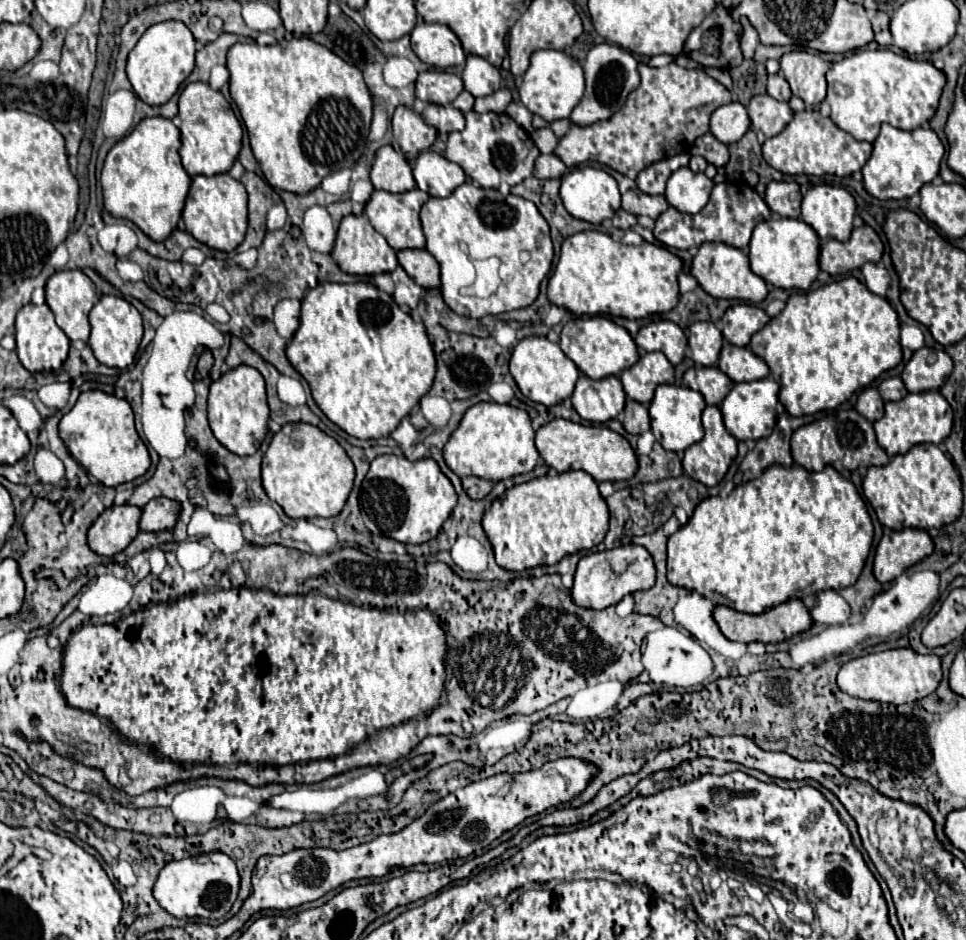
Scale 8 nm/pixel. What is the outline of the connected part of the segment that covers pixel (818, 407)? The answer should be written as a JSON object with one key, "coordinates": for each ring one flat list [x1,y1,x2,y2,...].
{"coordinates":[[846,277,814,291,790,295,786,309,754,333,748,347,770,367,770,375,780,383,780,403,794,417,836,409,840,403,848,401,854,391,870,385,902,361,900,321,896,311,884,297,868,291,856,277]]}

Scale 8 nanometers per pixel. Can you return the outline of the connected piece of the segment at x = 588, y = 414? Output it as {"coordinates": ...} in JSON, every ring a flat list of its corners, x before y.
{"coordinates":[[580,375,576,389,572,393,572,405,578,415,592,423,606,423,616,419,626,403,626,393,622,389,620,377,590,379]]}

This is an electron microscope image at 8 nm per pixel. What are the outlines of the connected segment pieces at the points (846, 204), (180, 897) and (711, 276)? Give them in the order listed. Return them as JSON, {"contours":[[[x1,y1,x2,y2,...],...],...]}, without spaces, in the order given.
{"contours":[[[818,185,802,199,802,221,808,223,820,239,848,241,856,215,854,197,842,187]],[[202,853,198,857,188,857,180,861,170,861,158,873,154,883,154,899,170,915,184,917,206,917,220,919,224,917,232,903,236,901,240,885,240,875,234,861,224,853]],[[704,243,694,255,690,273,698,279,700,287,706,293,718,299,740,299,740,301,760,303,768,295,768,283,752,273,750,263,746,261,746,253,726,243]]]}

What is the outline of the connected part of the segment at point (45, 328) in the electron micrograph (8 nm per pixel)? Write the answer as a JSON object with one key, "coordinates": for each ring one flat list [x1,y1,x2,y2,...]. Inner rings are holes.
{"coordinates":[[24,305,16,315,16,353,20,363,28,371,58,371,68,357,70,341,64,331,56,325,54,313,48,305]]}

